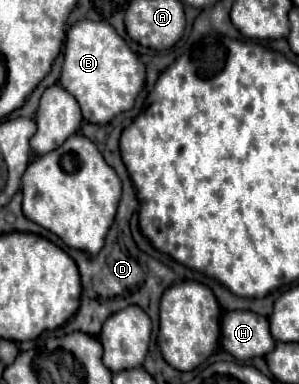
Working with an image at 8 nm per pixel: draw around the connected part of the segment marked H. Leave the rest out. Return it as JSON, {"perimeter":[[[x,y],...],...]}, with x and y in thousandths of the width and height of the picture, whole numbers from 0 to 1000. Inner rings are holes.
{"perimeter":[[[759,810],[739,841],[739,898],[799,940],[833,940],[846,930],[886,930],[913,914],[920,883],[906,883],[900,841],[886,826],[839,810]]]}

